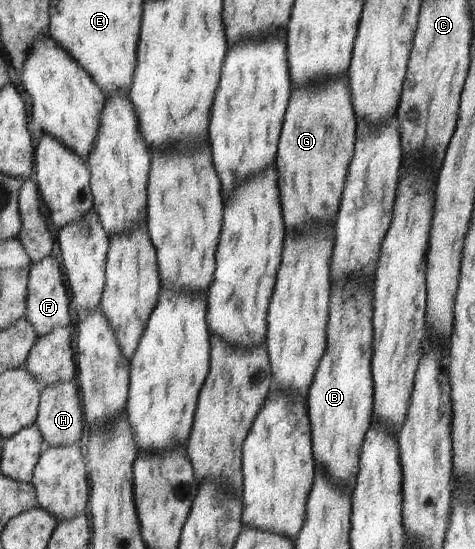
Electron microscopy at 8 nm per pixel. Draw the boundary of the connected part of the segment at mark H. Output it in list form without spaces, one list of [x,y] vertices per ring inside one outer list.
[[[75,382],[49,383],[42,389],[37,425],[48,446],[73,446],[86,438],[85,414]]]

